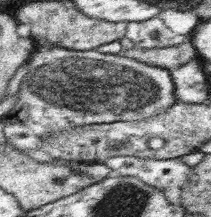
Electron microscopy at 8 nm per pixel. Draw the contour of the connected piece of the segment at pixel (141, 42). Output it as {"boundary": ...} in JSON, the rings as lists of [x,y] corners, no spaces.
{"boundary":[[[153,17],[145,22],[129,23],[127,36],[137,48],[171,48],[188,41],[183,35],[173,33],[165,26],[159,17]]]}

